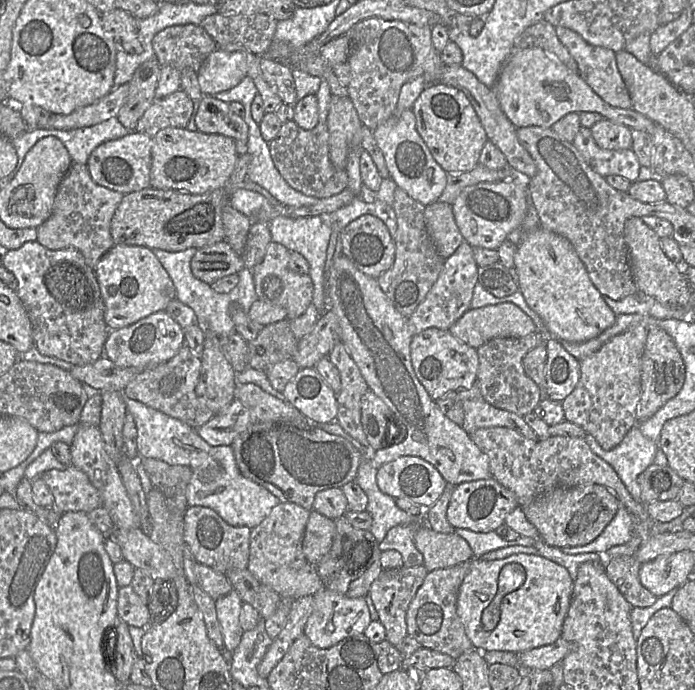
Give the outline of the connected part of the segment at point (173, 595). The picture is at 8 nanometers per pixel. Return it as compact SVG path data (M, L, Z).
M155 580L146 603L149 626L165 621L176 609L178 594L173 580Z

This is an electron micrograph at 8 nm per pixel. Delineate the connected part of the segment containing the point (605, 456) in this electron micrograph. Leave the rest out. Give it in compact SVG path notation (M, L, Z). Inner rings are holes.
M639 424L632 426L623 440L610 450L602 449L591 435L587 434L583 439L594 454L613 467L631 497L640 502L638 476L654 464L658 444L640 432Z

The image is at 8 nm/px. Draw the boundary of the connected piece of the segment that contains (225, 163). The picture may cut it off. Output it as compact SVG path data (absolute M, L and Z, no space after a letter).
M168 127L152 136L150 186L191 194L204 194L224 188L238 153L235 140L221 134L207 134L192 127Z

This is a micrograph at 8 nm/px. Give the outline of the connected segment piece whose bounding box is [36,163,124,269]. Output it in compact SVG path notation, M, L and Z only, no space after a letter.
M73 163L58 185L50 216L37 228L36 241L51 250L63 248L78 250L85 262L94 269L98 261L115 245L110 232L110 224L123 196L124 194L120 192L95 183L86 164Z

